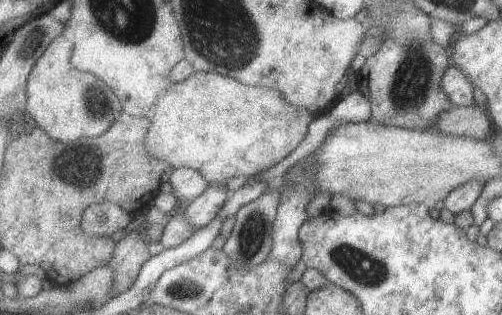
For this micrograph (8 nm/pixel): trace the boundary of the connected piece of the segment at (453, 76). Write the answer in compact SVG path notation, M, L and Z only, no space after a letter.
M450 65L441 77L442 91L454 106L474 106L475 87L460 68Z

